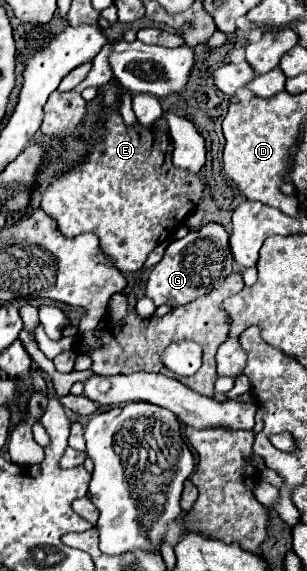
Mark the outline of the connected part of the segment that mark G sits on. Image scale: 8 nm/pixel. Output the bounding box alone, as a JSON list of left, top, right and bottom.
[146,223,234,307]

